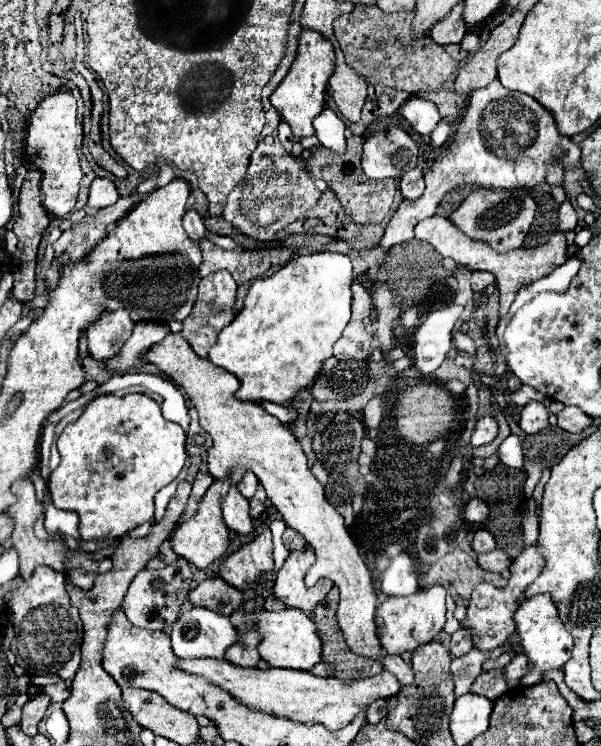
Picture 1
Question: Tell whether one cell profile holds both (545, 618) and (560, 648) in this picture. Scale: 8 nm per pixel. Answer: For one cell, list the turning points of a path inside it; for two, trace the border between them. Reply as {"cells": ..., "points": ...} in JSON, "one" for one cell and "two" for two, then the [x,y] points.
{"cells":"one","points":[[549,633]]}

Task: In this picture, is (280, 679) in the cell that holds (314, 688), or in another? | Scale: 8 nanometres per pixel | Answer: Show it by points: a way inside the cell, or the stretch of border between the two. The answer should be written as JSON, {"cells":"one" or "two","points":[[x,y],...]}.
{"cells":"one","points":[[297,682]]}

